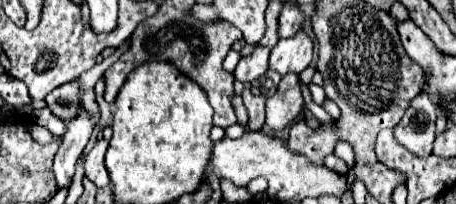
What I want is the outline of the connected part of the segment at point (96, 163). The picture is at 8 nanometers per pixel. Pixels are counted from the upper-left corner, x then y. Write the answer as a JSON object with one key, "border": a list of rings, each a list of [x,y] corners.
{"border":[[[107,140],[95,142],[95,146],[91,148],[91,152],[87,154],[87,160],[85,160],[85,176],[97,188],[109,186],[109,176],[105,172],[105,152],[107,152],[107,148],[109,148]]]}

